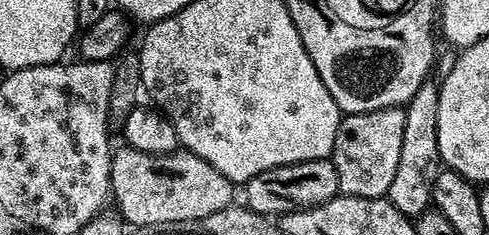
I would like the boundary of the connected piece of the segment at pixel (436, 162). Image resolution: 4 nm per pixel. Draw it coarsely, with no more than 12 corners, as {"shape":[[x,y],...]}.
{"shape":[[436,83],[404,105],[403,151],[387,198],[416,218],[443,170]]}

